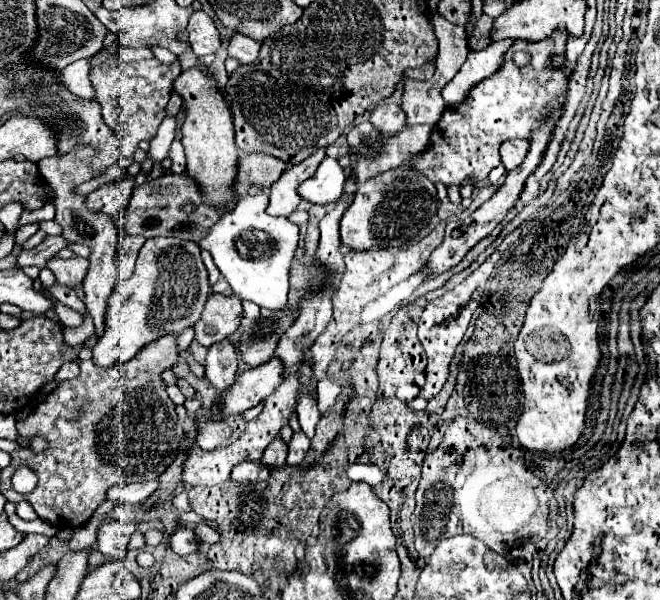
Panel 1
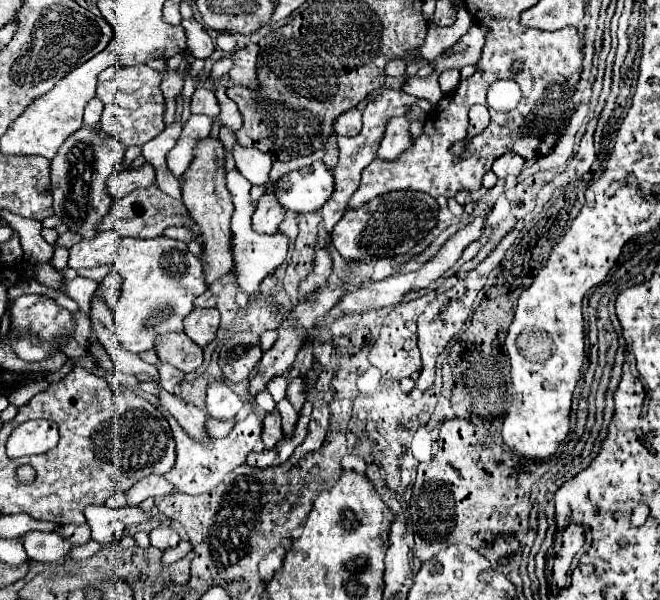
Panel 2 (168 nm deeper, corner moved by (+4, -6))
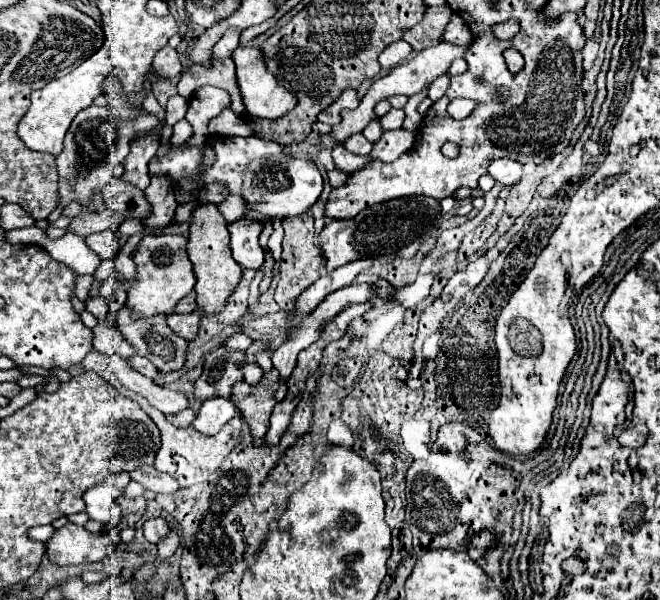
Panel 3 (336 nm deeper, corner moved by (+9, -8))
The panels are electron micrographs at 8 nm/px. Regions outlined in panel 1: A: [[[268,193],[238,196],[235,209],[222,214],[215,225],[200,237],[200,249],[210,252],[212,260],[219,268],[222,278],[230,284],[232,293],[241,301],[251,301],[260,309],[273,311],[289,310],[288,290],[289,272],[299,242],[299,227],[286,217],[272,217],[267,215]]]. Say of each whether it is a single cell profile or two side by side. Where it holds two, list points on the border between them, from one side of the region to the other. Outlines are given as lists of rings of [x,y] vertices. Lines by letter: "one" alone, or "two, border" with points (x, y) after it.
A: one

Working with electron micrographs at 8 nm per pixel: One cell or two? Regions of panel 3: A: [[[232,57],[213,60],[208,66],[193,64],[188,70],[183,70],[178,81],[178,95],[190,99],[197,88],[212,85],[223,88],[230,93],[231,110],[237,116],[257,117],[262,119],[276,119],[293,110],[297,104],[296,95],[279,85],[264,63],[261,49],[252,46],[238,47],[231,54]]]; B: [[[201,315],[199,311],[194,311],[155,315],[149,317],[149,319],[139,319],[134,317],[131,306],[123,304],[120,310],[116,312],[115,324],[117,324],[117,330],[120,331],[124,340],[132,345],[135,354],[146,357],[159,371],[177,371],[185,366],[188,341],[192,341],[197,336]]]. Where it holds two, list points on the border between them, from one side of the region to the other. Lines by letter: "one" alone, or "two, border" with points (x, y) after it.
A: two, border (232, 56), (236, 81), (247, 115)
B: two, border (167, 315), (167, 325), (187, 341)

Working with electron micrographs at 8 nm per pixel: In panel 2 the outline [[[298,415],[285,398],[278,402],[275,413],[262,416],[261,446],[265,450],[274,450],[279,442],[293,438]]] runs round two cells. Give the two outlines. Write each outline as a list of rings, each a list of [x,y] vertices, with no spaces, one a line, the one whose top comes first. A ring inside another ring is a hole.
[[[285,398],[278,402],[276,411],[282,418],[282,431],[285,439],[293,438],[295,428],[297,425],[298,415],[296,414],[293,406]]]
[[[279,411],[262,416],[261,446],[265,450],[274,450],[283,440],[282,418]]]

